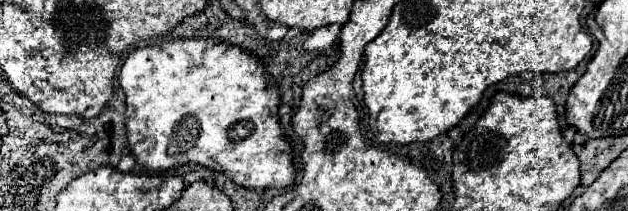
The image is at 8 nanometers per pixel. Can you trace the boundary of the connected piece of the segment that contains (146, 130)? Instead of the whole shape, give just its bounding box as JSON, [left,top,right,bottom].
[119,38,295,190]

